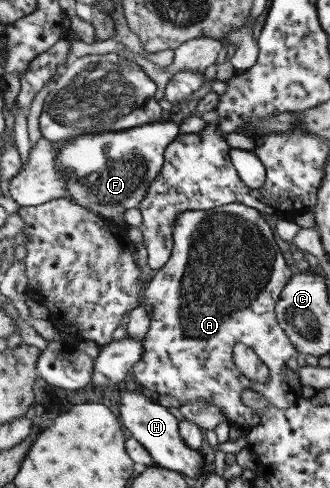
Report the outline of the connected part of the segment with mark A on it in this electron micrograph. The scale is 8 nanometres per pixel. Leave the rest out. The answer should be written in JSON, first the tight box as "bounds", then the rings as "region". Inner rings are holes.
{"bounds":[132,203,302,429],"region":[[[230,203],[210,210],[178,213],[170,257],[160,270],[151,273],[151,281],[144,291],[145,309],[151,317],[151,325],[144,339],[145,355],[132,370],[139,385],[149,394],[175,397],[180,405],[190,401],[208,401],[239,429],[251,429],[259,423],[257,414],[240,402],[241,391],[245,389],[261,394],[269,407],[287,409],[295,405],[302,397],[296,363],[298,352],[291,346],[274,314],[279,292],[293,271],[285,264],[269,225],[256,209],[242,203]],[[235,343],[249,347],[267,367],[269,377],[265,385],[247,381],[235,368],[232,361]]]}

